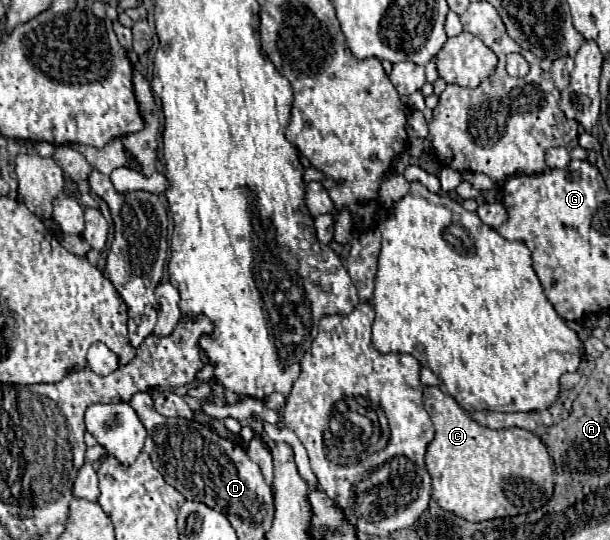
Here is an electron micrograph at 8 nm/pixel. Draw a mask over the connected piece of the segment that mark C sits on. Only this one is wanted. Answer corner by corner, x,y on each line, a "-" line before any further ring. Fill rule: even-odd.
425,387
423,403
435,425
435,437
427,445
425,465
433,479
431,497
439,503
441,509
451,511
467,521
487,521
495,517
529,513
549,501
553,495
553,459
537,435
519,427
489,429
479,425
441,387

